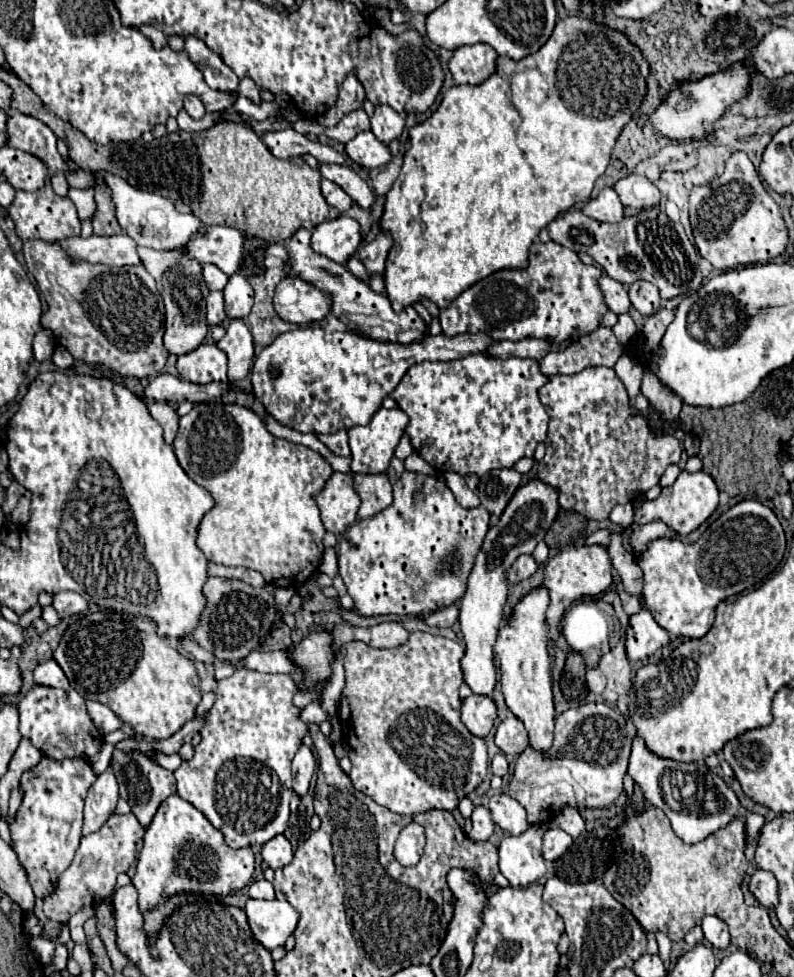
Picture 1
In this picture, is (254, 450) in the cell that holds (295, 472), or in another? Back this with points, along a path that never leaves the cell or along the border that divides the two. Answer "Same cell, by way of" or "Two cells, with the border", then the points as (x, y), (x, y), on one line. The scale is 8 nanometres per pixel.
Same cell, by way of (263, 469)

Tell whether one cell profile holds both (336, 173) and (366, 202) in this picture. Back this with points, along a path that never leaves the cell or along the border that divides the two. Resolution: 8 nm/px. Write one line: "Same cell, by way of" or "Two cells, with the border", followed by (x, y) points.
Same cell, by way of (345, 173)

